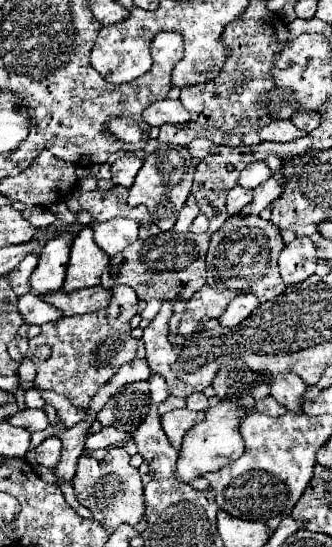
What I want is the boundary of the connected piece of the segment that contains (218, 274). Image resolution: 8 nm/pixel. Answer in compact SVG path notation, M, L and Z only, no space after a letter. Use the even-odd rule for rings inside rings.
M229 217L225 225L211 237L207 251L207 283L189 299L179 335L191 335L203 317L221 317L227 305L243 293L253 293L261 303L275 299L285 291L285 283L277 271L277 257L283 251L279 229L261 217Z

